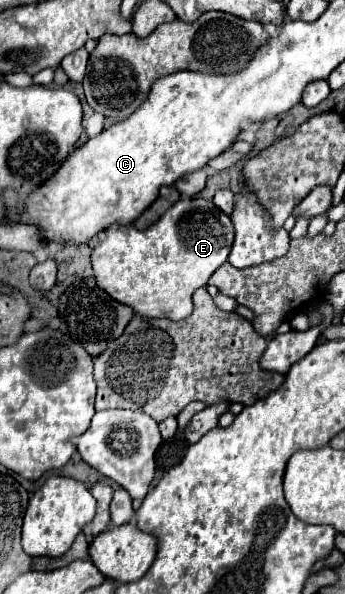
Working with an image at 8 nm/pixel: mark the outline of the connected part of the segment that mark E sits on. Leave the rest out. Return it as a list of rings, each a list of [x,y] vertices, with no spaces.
[[[179,199],[173,207],[161,215],[159,221],[155,221],[151,227],[145,231],[135,229],[133,225],[111,225],[105,231],[105,239],[95,245],[91,253],[91,265],[93,265],[93,275],[99,287],[103,291],[117,299],[123,305],[129,305],[135,313],[143,317],[167,317],[171,321],[181,321],[189,317],[193,311],[193,301],[191,295],[195,289],[201,285],[207,285],[207,279],[215,269],[219,269],[231,251],[233,245],[233,223],[231,219],[215,207],[213,201],[207,199]]]

